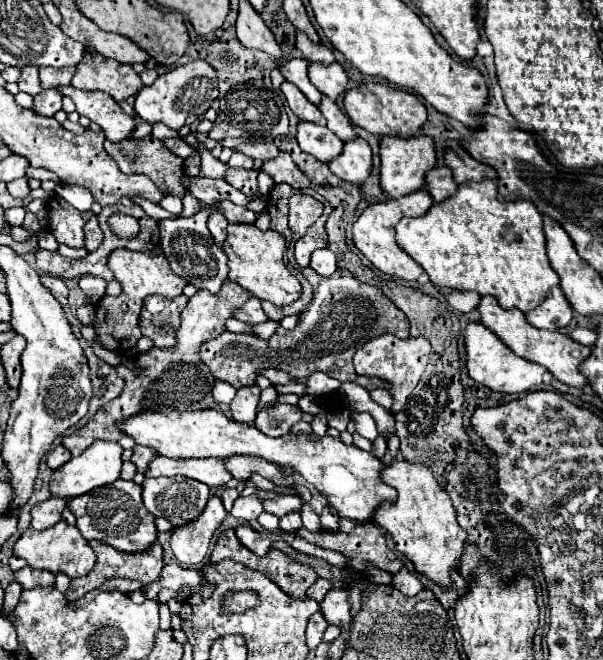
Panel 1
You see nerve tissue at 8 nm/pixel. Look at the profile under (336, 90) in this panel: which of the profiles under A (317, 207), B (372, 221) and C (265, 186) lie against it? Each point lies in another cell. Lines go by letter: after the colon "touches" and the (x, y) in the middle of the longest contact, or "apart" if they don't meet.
A: apart
B: apart
C: apart

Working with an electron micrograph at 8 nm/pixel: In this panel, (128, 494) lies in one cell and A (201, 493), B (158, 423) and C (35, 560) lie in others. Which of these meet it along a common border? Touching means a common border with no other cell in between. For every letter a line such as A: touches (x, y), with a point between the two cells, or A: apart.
A: touches (145, 504)
B: apart
C: touches (81, 533)

